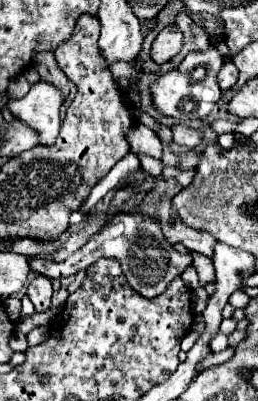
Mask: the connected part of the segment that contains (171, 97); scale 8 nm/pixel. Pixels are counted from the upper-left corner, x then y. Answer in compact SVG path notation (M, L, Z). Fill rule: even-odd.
M214 44L206 52L190 52L178 68L162 74L150 86L150 92L154 96L154 106L158 106L158 110L164 116L172 116L178 120L192 120L192 118L204 120L222 96L222 90L218 86L218 72L222 64L224 56Z

